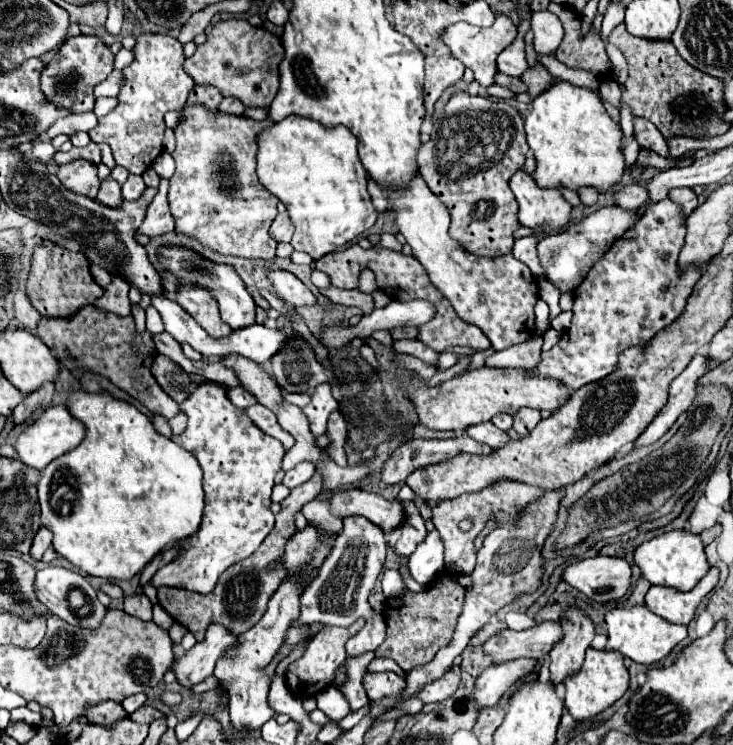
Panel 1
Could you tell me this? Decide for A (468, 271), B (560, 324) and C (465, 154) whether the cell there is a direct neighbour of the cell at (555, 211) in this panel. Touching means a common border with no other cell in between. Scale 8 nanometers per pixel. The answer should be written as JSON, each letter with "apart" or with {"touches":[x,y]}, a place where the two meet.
{"A":"apart","B":"apart","C":{"touches":[515,197]}}

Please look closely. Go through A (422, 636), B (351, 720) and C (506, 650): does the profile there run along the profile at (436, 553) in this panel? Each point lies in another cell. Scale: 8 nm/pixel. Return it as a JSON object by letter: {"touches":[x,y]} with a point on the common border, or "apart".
{"A":{"touches":[436,578]},"B":"apart","C":"apart"}

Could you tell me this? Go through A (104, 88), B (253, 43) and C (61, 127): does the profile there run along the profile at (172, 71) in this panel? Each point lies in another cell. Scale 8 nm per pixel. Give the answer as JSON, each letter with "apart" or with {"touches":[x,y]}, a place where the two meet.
{"A":{"touches":[122,83]},"B":{"touches":[187,72]},"C":{"touches":[93,127]}}

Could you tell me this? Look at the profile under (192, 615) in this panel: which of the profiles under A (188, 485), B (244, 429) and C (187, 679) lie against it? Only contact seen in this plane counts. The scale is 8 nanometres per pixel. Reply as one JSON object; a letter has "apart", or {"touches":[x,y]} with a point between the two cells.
{"A":"apart","B":{"touches":[224,571]},"C":{"touches":[217,624]}}

